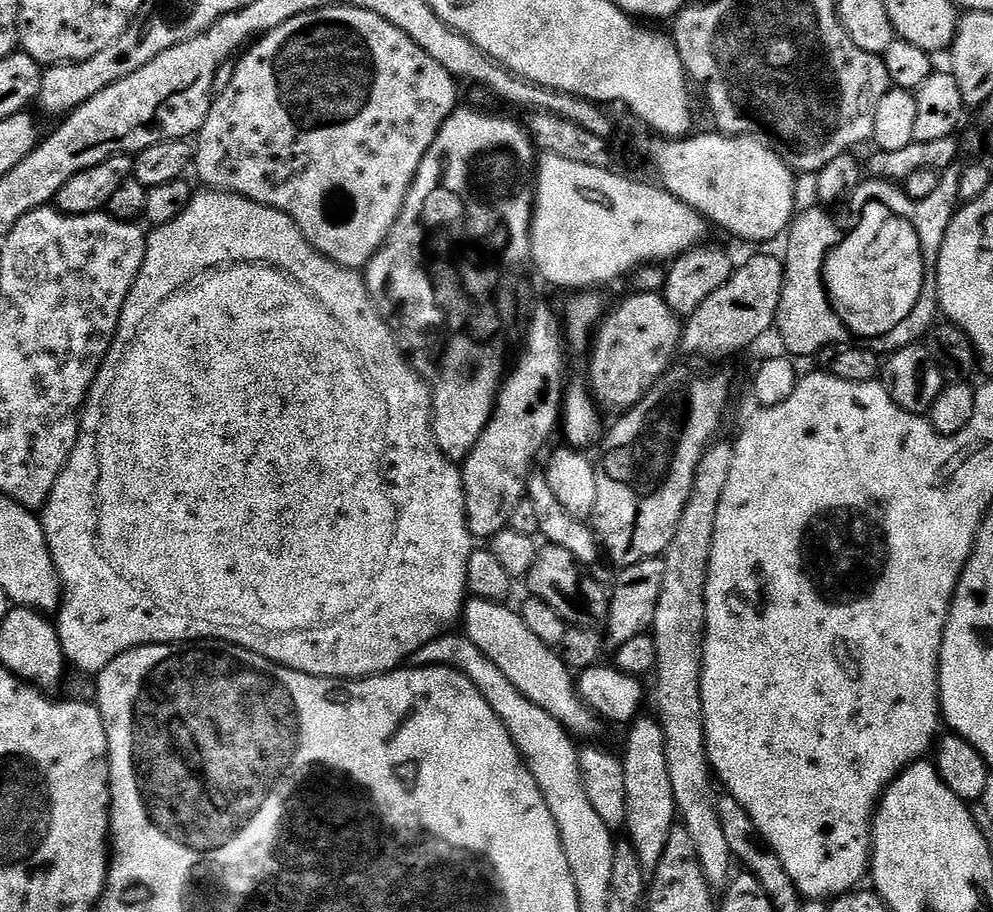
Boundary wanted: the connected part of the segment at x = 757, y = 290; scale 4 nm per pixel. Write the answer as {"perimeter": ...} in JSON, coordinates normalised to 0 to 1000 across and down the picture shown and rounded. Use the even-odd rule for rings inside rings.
{"perimeter":[[[784,280],[761,281],[738,297],[737,304],[728,311],[699,344],[688,352],[685,366],[685,386],[693,390],[737,390],[748,382],[756,379],[760,373],[765,373],[773,363],[778,363],[781,345],[785,339],[785,328],[790,317],[790,292]]]}

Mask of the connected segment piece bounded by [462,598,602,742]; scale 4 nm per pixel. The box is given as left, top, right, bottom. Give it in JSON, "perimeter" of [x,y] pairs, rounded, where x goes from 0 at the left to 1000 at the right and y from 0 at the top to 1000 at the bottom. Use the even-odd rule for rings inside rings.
{"perimeter":[[[472,657],[465,672],[466,696],[470,697],[473,704],[477,704],[477,708],[481,708],[481,713],[485,713],[485,717],[489,717],[489,721],[493,721],[493,726],[497,726],[497,730],[502,730],[502,735],[506,735],[506,739],[510,739],[510,743],[514,743],[514,748],[518,748],[518,752],[522,752],[522,757],[526,757],[526,761],[534,765],[534,770],[546,774],[546,779],[557,785],[573,805],[588,814],[600,809],[606,797],[606,791],[599,781],[592,777],[590,770],[585,765],[576,734],[568,729],[568,724],[561,712],[547,706],[531,689],[530,682],[526,682],[523,670],[519,666],[511,667],[512,664],[511,661],[498,658]]]}

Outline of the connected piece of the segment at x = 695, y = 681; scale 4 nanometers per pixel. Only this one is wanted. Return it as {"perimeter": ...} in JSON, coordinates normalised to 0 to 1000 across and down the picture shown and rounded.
{"perimeter":[[[718,485],[709,496],[707,507],[703,507],[703,515],[699,520],[699,533],[695,537],[695,546],[691,550],[691,559],[683,572],[683,581],[668,607],[671,621],[671,634],[667,634],[667,651],[663,656],[663,669],[659,673],[659,682],[655,695],[661,705],[661,781],[665,791],[665,799],[669,806],[671,818],[671,844],[675,844],[675,862],[679,862],[681,888],[687,907],[699,919],[699,932],[703,932],[703,945],[707,945],[707,958],[711,958],[711,967],[717,973],[718,979],[728,979],[739,959],[739,944],[735,936],[735,927],[731,924],[725,894],[721,887],[721,877],[717,873],[719,848],[713,836],[713,810],[709,804],[709,775],[707,774],[707,730],[709,729],[709,683],[711,682],[711,634],[715,603],[719,594],[719,577],[723,568],[723,555],[727,550],[727,542],[731,537],[731,529],[735,529],[735,515],[739,515],[739,490],[736,486]]]}

